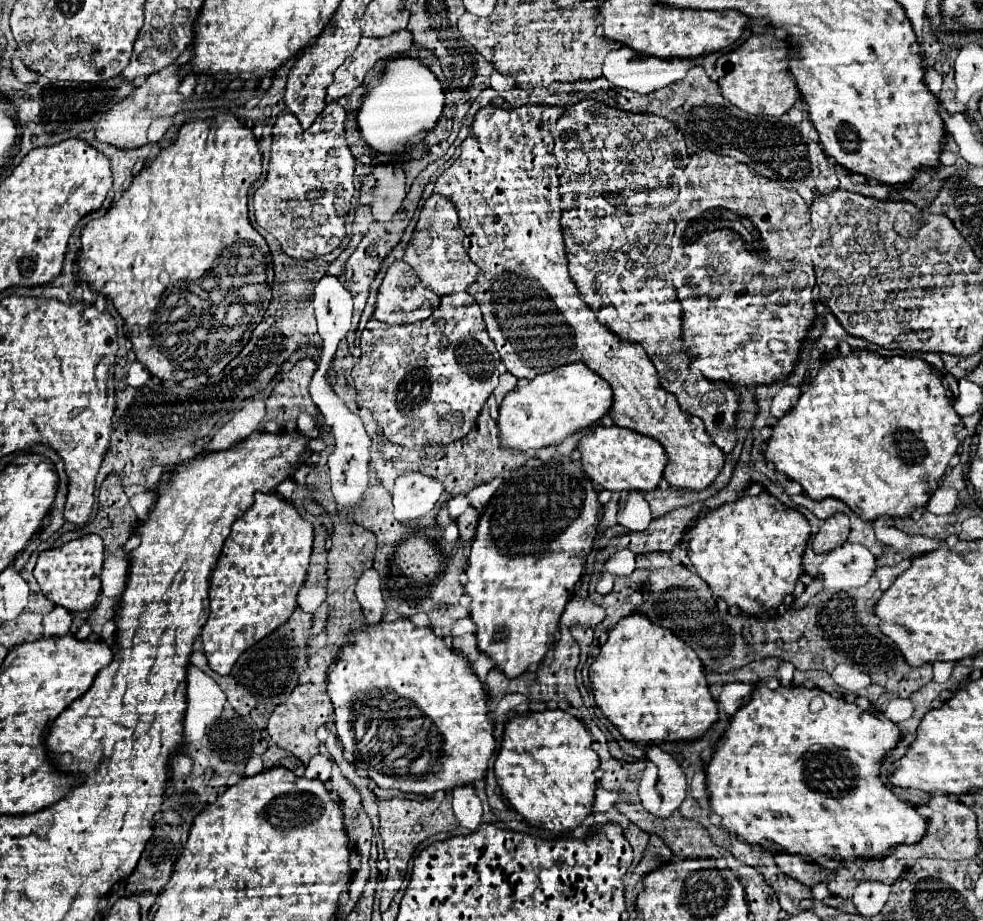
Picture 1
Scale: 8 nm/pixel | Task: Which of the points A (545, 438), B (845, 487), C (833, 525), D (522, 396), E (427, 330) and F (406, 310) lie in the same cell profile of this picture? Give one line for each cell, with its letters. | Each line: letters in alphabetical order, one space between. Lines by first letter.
A D
B
C
E
F

